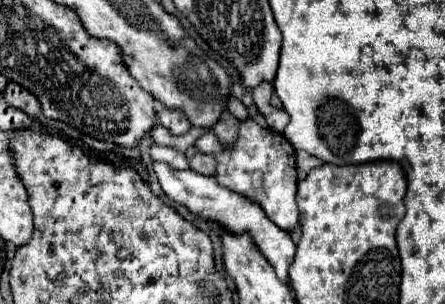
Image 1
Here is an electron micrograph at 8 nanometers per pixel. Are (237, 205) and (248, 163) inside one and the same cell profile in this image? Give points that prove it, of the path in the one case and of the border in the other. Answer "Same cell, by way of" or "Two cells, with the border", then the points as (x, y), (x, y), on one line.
Two cells, with the border (215, 176), (216, 181), (221, 186), (240, 193), (240, 195), (251, 199), (254, 203), (258, 203), (264, 210), (266, 217), (273, 223)

